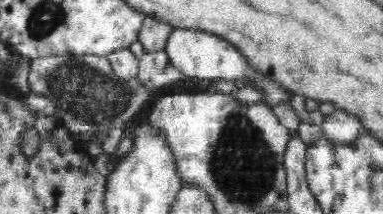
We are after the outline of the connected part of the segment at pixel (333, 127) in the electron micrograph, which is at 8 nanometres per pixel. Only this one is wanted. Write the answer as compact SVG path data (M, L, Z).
M336 110L322 123L324 137L333 143L351 143L365 132L364 124L347 112Z

